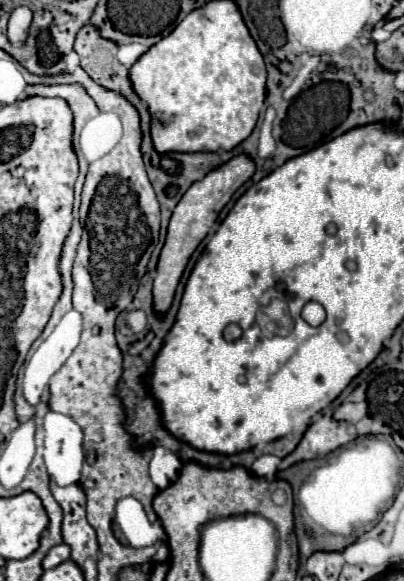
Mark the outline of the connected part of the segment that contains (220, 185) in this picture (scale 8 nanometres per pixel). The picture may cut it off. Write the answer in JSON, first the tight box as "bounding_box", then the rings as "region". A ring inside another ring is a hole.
{"bounding_box":[154,156,254,314],"region":[[[236,156],[230,162],[226,162],[224,166],[220,166],[220,170],[214,170],[212,174],[208,174],[204,180],[194,182],[186,194],[182,196],[182,200],[178,202],[178,206],[174,208],[174,214],[170,218],[170,226],[168,226],[168,236],[160,254],[160,262],[158,262],[158,270],[156,270],[156,278],[154,278],[154,308],[158,314],[164,314],[174,298],[176,286],[180,282],[180,276],[190,260],[190,254],[196,250],[196,246],[204,240],[204,236],[208,234],[208,230],[212,228],[212,224],[216,222],[220,210],[230,202],[232,194],[254,174],[254,162],[248,156]]]}

